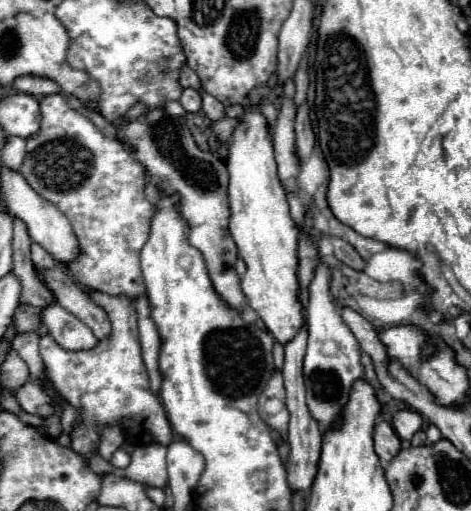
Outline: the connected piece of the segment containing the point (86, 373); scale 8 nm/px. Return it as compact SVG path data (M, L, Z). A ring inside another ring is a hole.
M99 291L89 293L89 297L109 315L109 337L101 339L93 351L65 351L51 335L41 337L39 343L45 377L53 385L55 393L77 409L77 427L73 427L71 433L71 449L89 463L91 457L99 451L103 427L111 425L119 427L127 437L133 437L129 439L133 445L151 439L159 445L169 445L173 441L173 431L159 397L149 391L149 377L141 359L137 313L133 301L125 295L111 297Z

